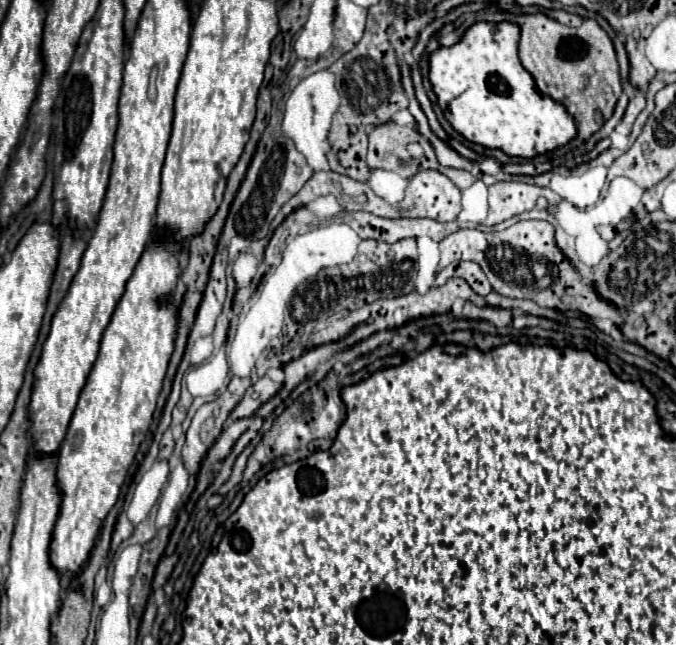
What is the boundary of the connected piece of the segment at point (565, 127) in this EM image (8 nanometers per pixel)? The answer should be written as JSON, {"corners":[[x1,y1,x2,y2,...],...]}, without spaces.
{"corners":[[475,23,453,47,439,47,429,57,429,81,447,121,467,141,501,149,509,157,531,159,555,151,577,137,573,117,545,97,517,55,519,27,513,23]]}

